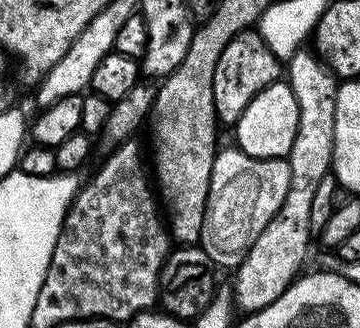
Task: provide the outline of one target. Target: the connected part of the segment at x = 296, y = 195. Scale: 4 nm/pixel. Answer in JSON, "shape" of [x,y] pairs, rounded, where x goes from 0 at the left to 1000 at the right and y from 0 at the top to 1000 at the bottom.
{"shape":[[[867,149],[819,155],[794,192],[794,247],[828,296],[828,405],[817,442],[794,476],[806,503],[806,576],[783,637],[728,704],[728,723],[706,735],[694,762],[664,793],[656,854],[644,863],[642,909],[669,936],[669,951],[722,948],[750,930],[836,835],[833,811],[856,777],[856,738],[867,729],[872,689],[864,680],[864,625],[872,588],[892,561],[894,540],[922,518],[928,466],[928,345],[933,341],[936,232],[925,229],[897,180]]]}

